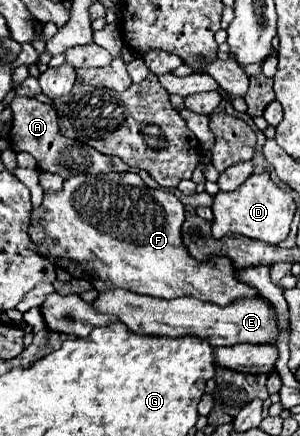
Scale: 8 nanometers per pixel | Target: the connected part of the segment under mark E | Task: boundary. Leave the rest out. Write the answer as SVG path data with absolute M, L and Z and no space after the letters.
M114 289L100 293L98 299L94 301L94 307L102 313L116 315L120 321L126 323L128 329L136 331L138 335L164 335L164 337L194 335L206 339L212 347L232 347L238 343L276 345L280 335L280 325L274 305L262 297L236 299L236 303L230 303L228 307L216 307L214 303L204 303L192 297L166 301L148 295L138 295L126 289Z

